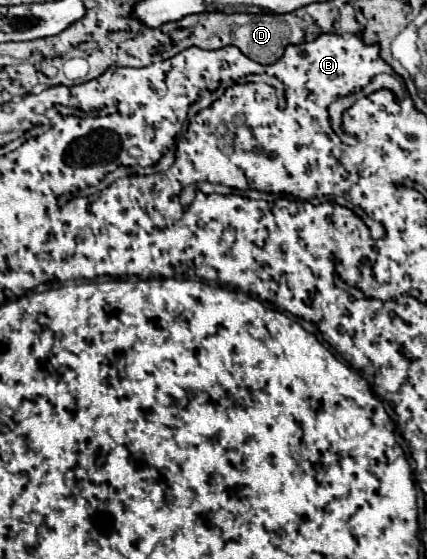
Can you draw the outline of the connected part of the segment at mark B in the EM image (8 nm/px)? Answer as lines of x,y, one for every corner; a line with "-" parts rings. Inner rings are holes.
324,33
310,43
288,45
282,59
268,67
268,75
284,83
288,111
328,111
328,105
334,99
366,87
374,75
386,72
392,72
392,69
380,59
380,47
376,43
364,43
362,33

